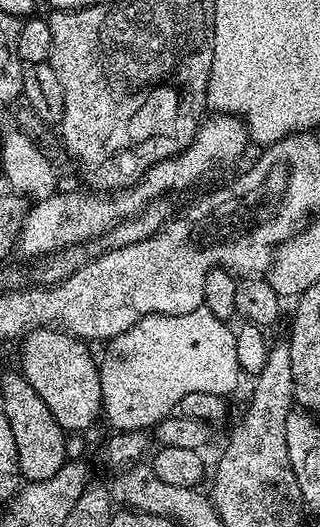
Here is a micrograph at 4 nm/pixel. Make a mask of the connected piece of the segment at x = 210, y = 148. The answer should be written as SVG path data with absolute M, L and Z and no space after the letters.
M213 113L202 122L197 129L197 136L191 140L188 147L184 147L177 155L172 155L170 159L164 159L156 163L137 183L130 187L125 187L121 191L110 193L96 193L93 191L56 191L49 198L36 200L29 208L24 225L19 233L18 250L27 256L27 259L39 258L49 252L59 251L72 244L90 242L94 239L100 239L105 233L130 217L138 214L145 207L148 207L154 201L160 200L168 191L181 191L187 187L193 186L199 182L204 175L209 174L217 165L223 163L233 163L245 151L245 146L250 146L251 140L249 130L246 127L244 119L238 119L236 115L222 115Z

